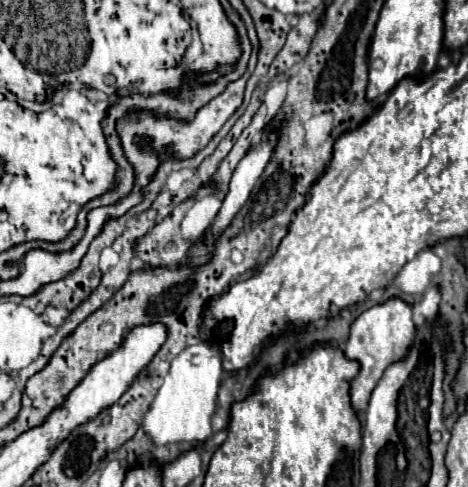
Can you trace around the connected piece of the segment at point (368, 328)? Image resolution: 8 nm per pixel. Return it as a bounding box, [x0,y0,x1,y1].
[346,299,416,417]

